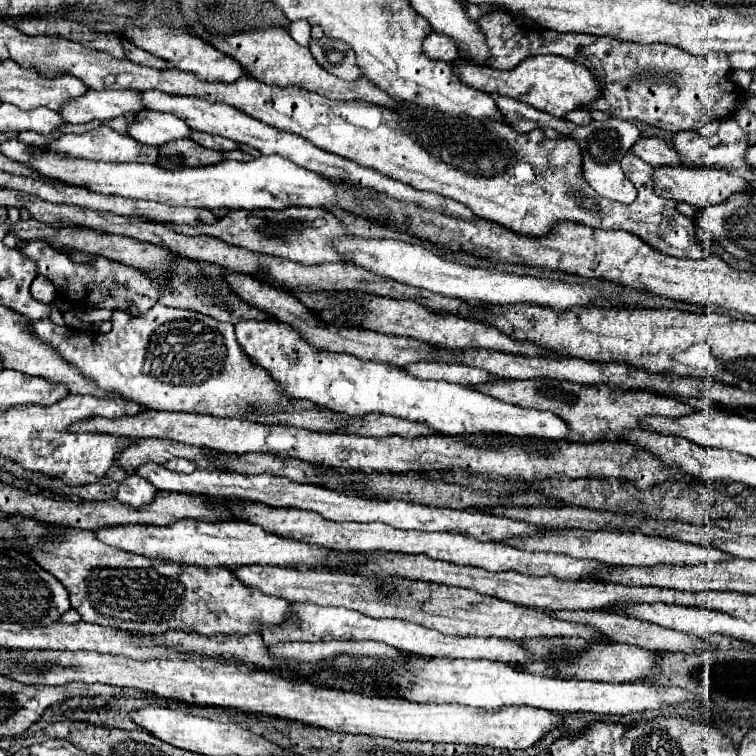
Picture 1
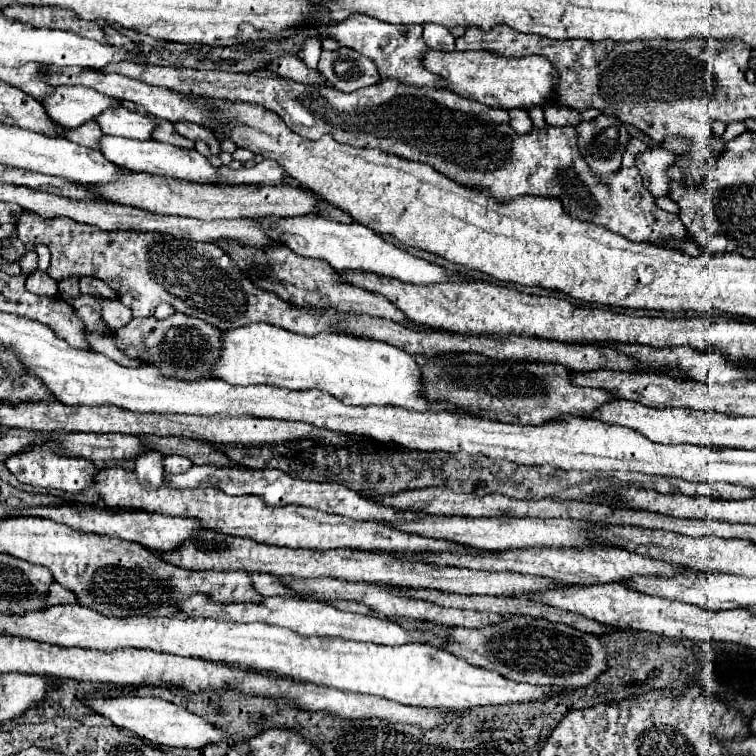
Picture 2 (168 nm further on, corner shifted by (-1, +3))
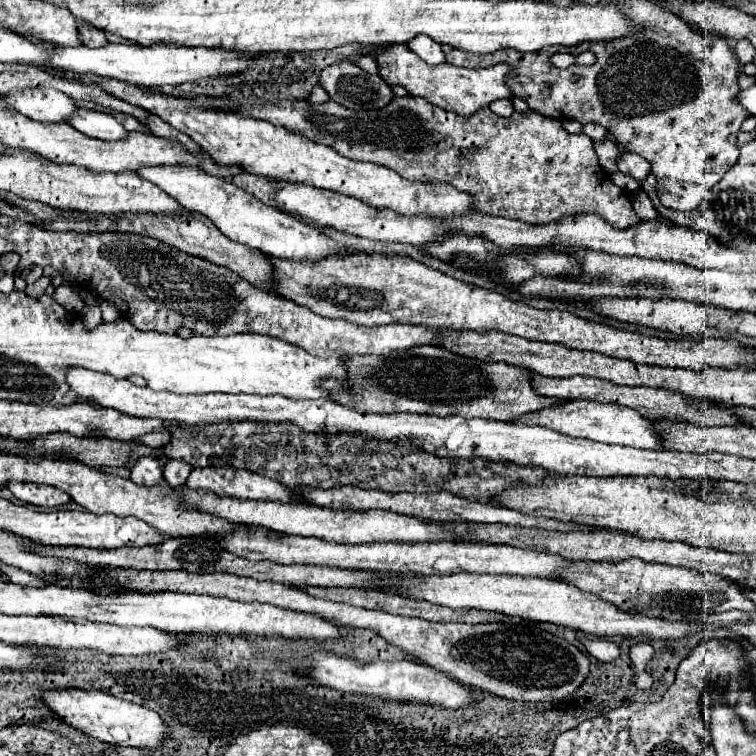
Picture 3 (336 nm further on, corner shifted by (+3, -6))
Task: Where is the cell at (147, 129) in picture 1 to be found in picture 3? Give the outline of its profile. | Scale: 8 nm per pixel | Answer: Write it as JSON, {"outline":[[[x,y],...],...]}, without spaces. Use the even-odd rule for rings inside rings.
{"outline":[[[76,109],[74,117],[68,121],[76,131],[82,131],[88,137],[102,139],[102,141],[118,141],[126,137],[126,129],[108,113],[90,111],[90,109]]]}

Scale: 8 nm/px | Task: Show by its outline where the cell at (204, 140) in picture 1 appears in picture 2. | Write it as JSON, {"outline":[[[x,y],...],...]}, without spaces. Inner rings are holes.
{"outline":[[[186,122],[174,124],[174,128],[176,128],[176,132],[182,134],[184,138],[190,138],[190,140],[194,140],[194,142],[198,142],[198,140],[206,142],[208,148],[210,148],[210,152],[212,152],[214,156],[220,154],[220,140],[218,140],[218,136],[214,134],[214,130],[204,128],[204,126],[198,126],[198,124],[186,124]]]}

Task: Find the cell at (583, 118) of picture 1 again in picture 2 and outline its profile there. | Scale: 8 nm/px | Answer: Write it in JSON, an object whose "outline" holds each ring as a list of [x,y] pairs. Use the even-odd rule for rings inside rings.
{"outline":[[[546,104],[544,106],[544,116],[550,126],[576,126],[580,122],[580,112],[558,106],[558,104]]]}

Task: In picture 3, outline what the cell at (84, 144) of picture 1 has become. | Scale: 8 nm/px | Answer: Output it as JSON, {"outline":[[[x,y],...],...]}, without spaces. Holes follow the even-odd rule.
{"outline":[[[144,167],[138,171],[138,175],[158,185],[162,191],[174,197],[184,209],[198,211],[204,217],[208,217],[228,239],[234,239],[246,247],[254,247],[272,257],[294,261],[320,261],[328,257],[328,253],[330,255],[350,253],[350,249],[340,247],[334,239],[326,237],[324,233],[314,231],[312,227],[282,213],[280,209],[264,205],[254,195],[246,193],[234,183],[224,181],[220,177],[212,177],[198,167]]]}

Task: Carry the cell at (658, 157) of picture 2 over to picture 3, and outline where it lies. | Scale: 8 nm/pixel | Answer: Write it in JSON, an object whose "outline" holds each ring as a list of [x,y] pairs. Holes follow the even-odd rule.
{"outline":[[[622,153],[622,157],[618,157],[618,171],[620,173],[628,173],[628,175],[632,175],[634,179],[638,179],[638,181],[642,181],[642,179],[646,179],[646,175],[650,173],[650,163],[644,159],[644,157],[640,157],[640,155],[636,155],[636,153]]]}

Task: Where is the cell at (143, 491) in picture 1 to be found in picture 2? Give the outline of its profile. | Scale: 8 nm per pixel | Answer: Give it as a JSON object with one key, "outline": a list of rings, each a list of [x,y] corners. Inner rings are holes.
{"outline":[[[146,452],[138,456],[136,468],[134,468],[138,482],[142,486],[160,486],[164,480],[164,468],[162,468],[162,454],[160,452]]]}

